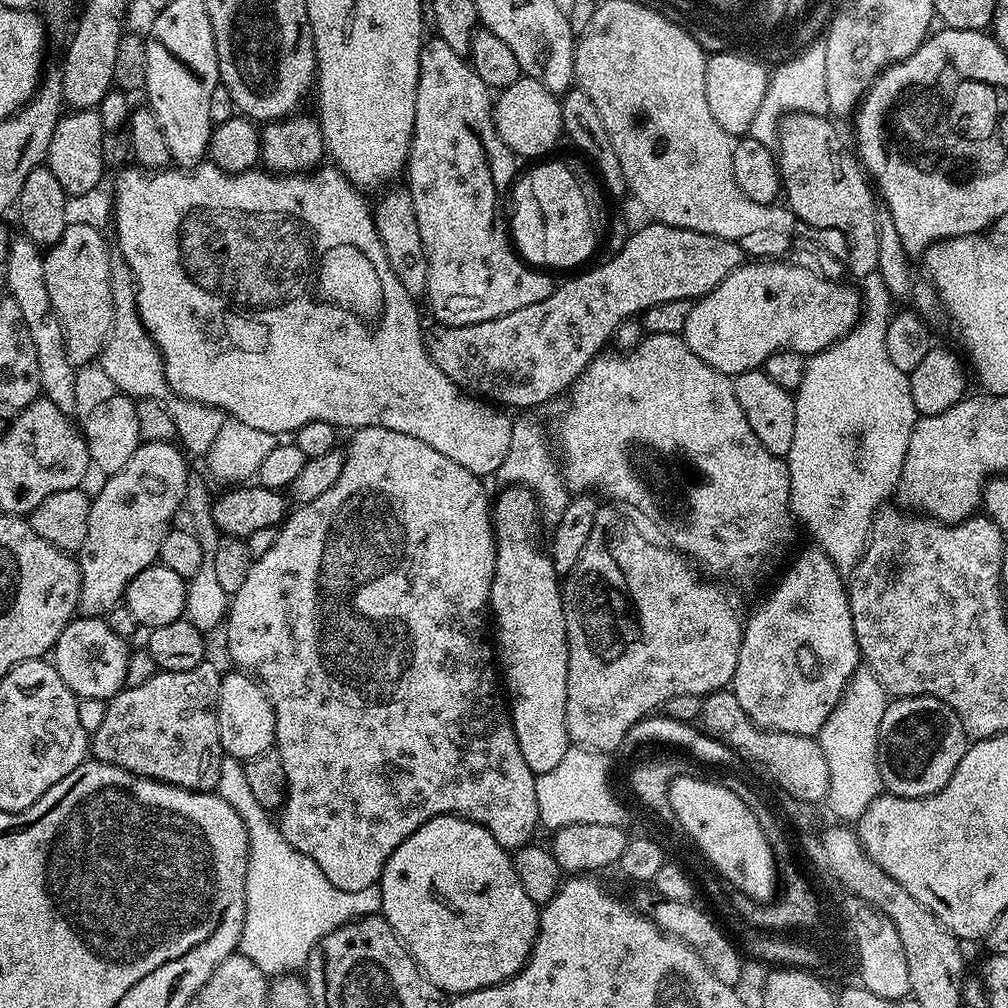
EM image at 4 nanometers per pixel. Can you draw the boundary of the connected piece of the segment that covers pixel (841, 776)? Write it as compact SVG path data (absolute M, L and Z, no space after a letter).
M867 670L857 671L844 687L840 700L821 726L818 739L829 770L829 786L826 805L840 822L859 821L861 814L876 796L881 795L878 770L878 738L882 726L882 714L886 714L890 697L878 678Z

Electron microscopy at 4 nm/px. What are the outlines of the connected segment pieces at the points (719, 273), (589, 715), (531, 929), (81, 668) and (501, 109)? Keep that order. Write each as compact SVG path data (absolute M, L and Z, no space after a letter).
M648 222L645 228L636 228L622 250L608 259L612 260L598 265L597 268L589 267L584 270L589 272L581 271L576 274L581 276L576 276L565 284L557 283L550 298L542 298L542 302L534 302L534 306L526 306L493 320L466 326L433 323L433 328L429 327L424 334L428 357L434 362L434 366L438 366L438 370L442 370L442 374L446 374L446 378L450 378L450 382L469 394L509 409L536 408L563 392L565 395L571 389L588 363L613 339L616 327L623 320L643 314L659 303L672 302L675 299L692 302L707 292L712 292L734 269L740 267L742 253L739 243L734 240L675 228L669 224Z
M604 506L599 509L593 530L586 539L586 546L578 557L573 570L562 584L564 598L564 617L566 618L566 642L568 643L568 669L566 670L566 730L573 745L591 748L593 752L612 754L619 749L626 738L627 731L644 717L653 715L674 694L694 694L705 697L709 692L727 689L732 683L732 675L738 666L738 650L742 635L742 616L736 613L728 592L719 583L702 578L701 573L690 563L687 556L671 547L659 548L651 544L626 517L615 507Z
M435 816L433 820L426 821L418 830L414 830L414 834L410 834L410 838L406 838L406 842L402 842L402 846L398 846L394 854L390 854L384 873L380 876L379 885L382 894L380 907L384 919L396 931L396 937L404 943L421 972L428 977L428 981L433 986L440 989L441 993L473 992L501 984L503 980L509 980L519 974L524 963L528 961L528 955L532 953L532 943L536 940L536 931L540 925L538 905L530 902L526 890L522 890L522 882L518 882L518 874L514 874L509 849L498 846L498 842L494 842L494 834L490 834L486 826L475 824L472 820L465 820L463 816Z
M81 615L74 618L58 634L56 647L50 653L62 682L80 698L98 698L109 701L125 687L129 641L110 630L107 619Z
M525 76L501 89L493 103L493 120L499 136L506 142L508 148L522 158L523 156L540 158L547 155L546 152L557 144L558 138L563 137L564 123L559 99L536 79Z

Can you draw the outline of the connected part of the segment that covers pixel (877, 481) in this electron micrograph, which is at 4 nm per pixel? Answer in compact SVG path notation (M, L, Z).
M872 272L863 277L862 284L862 318L857 320L856 325L851 328L838 342L834 342L826 350L817 352L807 357L808 365L806 374L802 378L802 386L796 389L794 399L796 401L796 417L794 418L794 442L790 445L790 450L786 457L788 466L788 477L790 478L790 506L793 517L797 521L804 523L804 528L813 536L815 543L834 562L834 566L841 574L851 573L856 563L860 561L860 555L864 552L864 547L868 545L868 535L872 529L872 520L876 517L877 508L885 503L884 500L889 495L895 493L896 485L900 482L902 466L906 458L906 450L910 446L910 434L914 430L918 419L918 413L914 406L914 398L910 398L910 382L908 373L898 370L894 363L890 362L886 352L886 330L889 320L894 315L894 298L890 290L886 290L886 282L882 282L880 272Z

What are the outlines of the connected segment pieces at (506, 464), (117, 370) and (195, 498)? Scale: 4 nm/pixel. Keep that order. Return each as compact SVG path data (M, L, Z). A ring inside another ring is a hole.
M513 419L510 450L506 450L506 458L502 458L502 466L498 466L494 476L501 480L501 485L529 488L536 495L536 503L540 505L539 519L543 523L545 520L548 526L555 525L565 513L570 489L564 482L564 473L550 447L549 437L548 440L544 437L544 428L538 421Z
M118 252L112 253L110 260L111 301L114 303L114 322L111 323L110 334L98 358L104 372L114 382L117 391L132 399L150 399L165 402L165 408L171 414L175 424L177 437L181 447L189 454L207 455L212 443L228 419L227 413L220 408L196 403L184 397L172 396L168 380L165 378L165 364L157 344L145 330L137 311L136 282L129 264ZM168 398L171 398L169 401ZM183 441L183 442L182 442Z
M196 478L189 479L188 489L184 495L183 507L188 508L188 520L190 531L198 538L198 542L202 542L204 547L204 561L202 562L202 570L198 570L198 574L194 574L192 579L187 581L188 593L186 594L186 606L184 611L186 619L194 626L198 626L198 630L205 634L211 633L211 628L216 628L225 623L228 615L228 606L230 603L230 594L226 590L222 590L222 585L218 583L218 578L214 574L214 554L216 548L222 539L222 533L214 522L214 514L212 513L213 493L208 493L208 488L202 481Z

